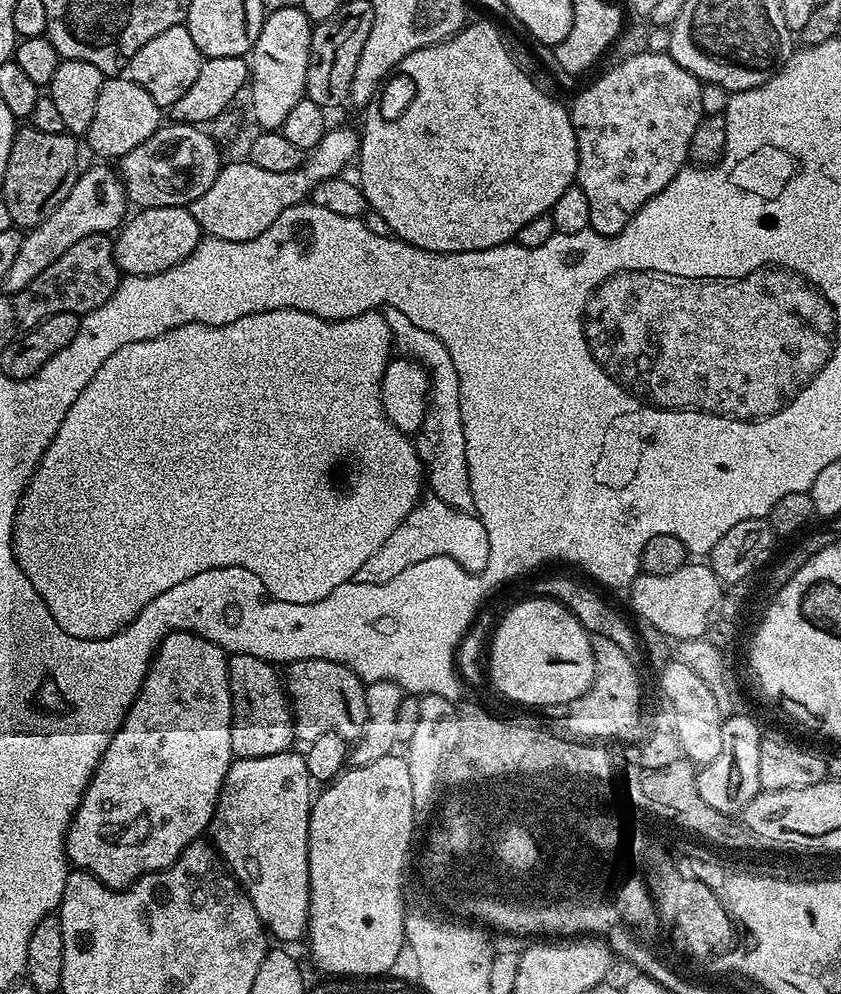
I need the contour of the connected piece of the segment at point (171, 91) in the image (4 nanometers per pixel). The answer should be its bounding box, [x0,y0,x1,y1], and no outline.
[126,24,201,110]

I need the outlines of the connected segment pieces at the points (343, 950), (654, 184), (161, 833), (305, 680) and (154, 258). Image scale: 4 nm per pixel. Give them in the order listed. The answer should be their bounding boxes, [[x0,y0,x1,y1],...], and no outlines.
[[306,754,417,976],[570,50,705,236],[66,632,234,890],[283,660,368,746],[112,205,200,276]]

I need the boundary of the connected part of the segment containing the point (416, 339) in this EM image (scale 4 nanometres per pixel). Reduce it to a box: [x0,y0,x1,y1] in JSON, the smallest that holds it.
[377,302,444,456]

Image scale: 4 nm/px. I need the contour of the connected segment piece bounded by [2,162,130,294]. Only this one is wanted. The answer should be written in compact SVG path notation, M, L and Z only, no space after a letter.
M96 163L100 164L94 165L93 168L85 167L81 171L70 194L62 198L59 206L44 221L23 233L18 258L14 258L14 263L10 265L10 270L6 270L6 278L2 281L5 293L20 292L30 286L30 282L34 282L34 278L38 278L38 274L42 274L42 270L46 270L50 262L62 258L62 254L66 254L66 250L70 250L74 242L99 232L115 233L125 223L130 203L119 171L115 167L107 168L104 165L107 163Z

